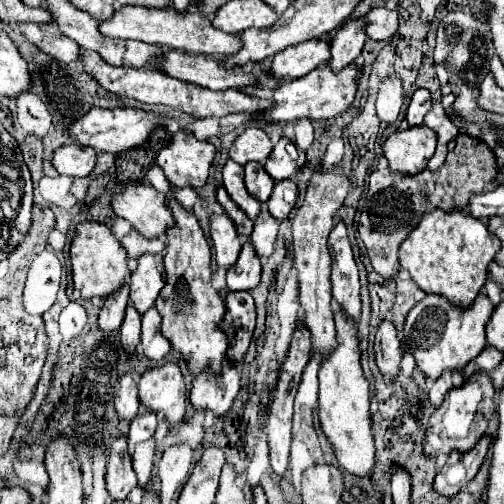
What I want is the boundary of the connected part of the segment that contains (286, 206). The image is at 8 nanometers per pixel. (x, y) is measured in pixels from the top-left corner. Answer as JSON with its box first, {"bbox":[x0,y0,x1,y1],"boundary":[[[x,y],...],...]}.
{"bbox":[266,180,298,222],"boundary":[[[292,180],[276,182],[274,192],[272,192],[270,200],[266,202],[266,204],[268,204],[268,212],[270,212],[278,222],[282,222],[282,220],[288,218],[288,214],[292,212],[296,200],[298,200],[298,186],[296,186]]]}

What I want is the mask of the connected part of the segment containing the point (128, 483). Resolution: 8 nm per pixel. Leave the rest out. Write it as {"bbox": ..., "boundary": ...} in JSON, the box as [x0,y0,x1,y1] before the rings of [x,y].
{"bbox":[106,438,138,500],"boundary":[[[118,438],[112,442],[108,456],[106,488],[112,500],[126,500],[136,486],[138,486],[138,478],[136,472],[132,470],[130,454],[126,450],[126,438]]]}

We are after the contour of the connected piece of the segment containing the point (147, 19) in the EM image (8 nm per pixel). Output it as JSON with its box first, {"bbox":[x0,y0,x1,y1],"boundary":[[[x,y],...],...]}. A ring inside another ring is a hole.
{"bbox":[100,6,240,56],"boundary":[[[124,6],[118,8],[112,20],[100,22],[100,32],[110,38],[130,38],[150,44],[164,44],[176,50],[204,54],[204,56],[224,56],[234,54],[240,48],[240,38],[236,34],[224,34],[210,24],[210,18],[190,8],[188,12],[176,12],[174,8],[140,8],[140,6]]]}

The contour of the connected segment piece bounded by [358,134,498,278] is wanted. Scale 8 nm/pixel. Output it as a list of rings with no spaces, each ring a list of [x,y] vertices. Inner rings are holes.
[[[460,134],[456,138],[456,148],[448,152],[446,162],[436,172],[424,170],[416,176],[400,176],[400,172],[392,172],[386,162],[380,162],[370,174],[368,192],[358,222],[358,234],[368,250],[374,270],[384,278],[396,278],[400,268],[398,248],[416,224],[420,224],[422,216],[430,210],[464,210],[470,194],[482,192],[492,182],[496,172],[498,168],[492,150],[488,150],[480,138],[468,134]]]

